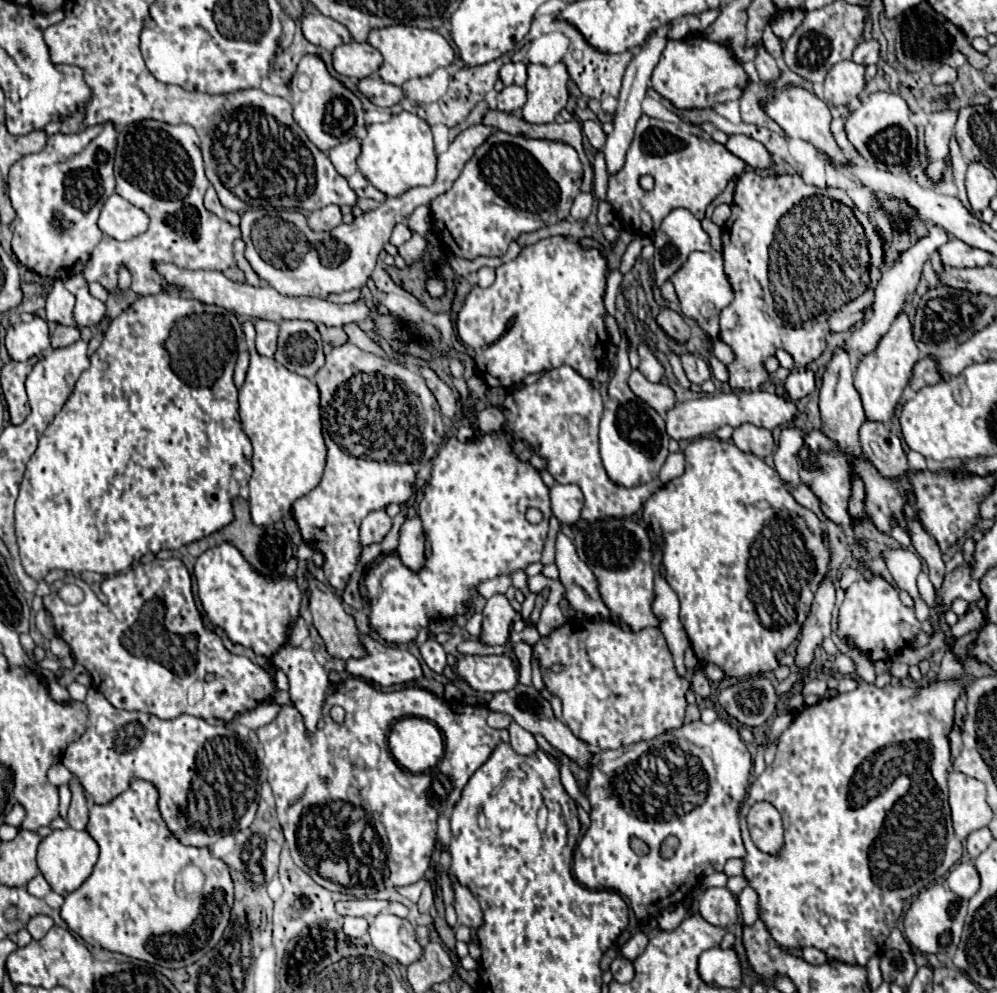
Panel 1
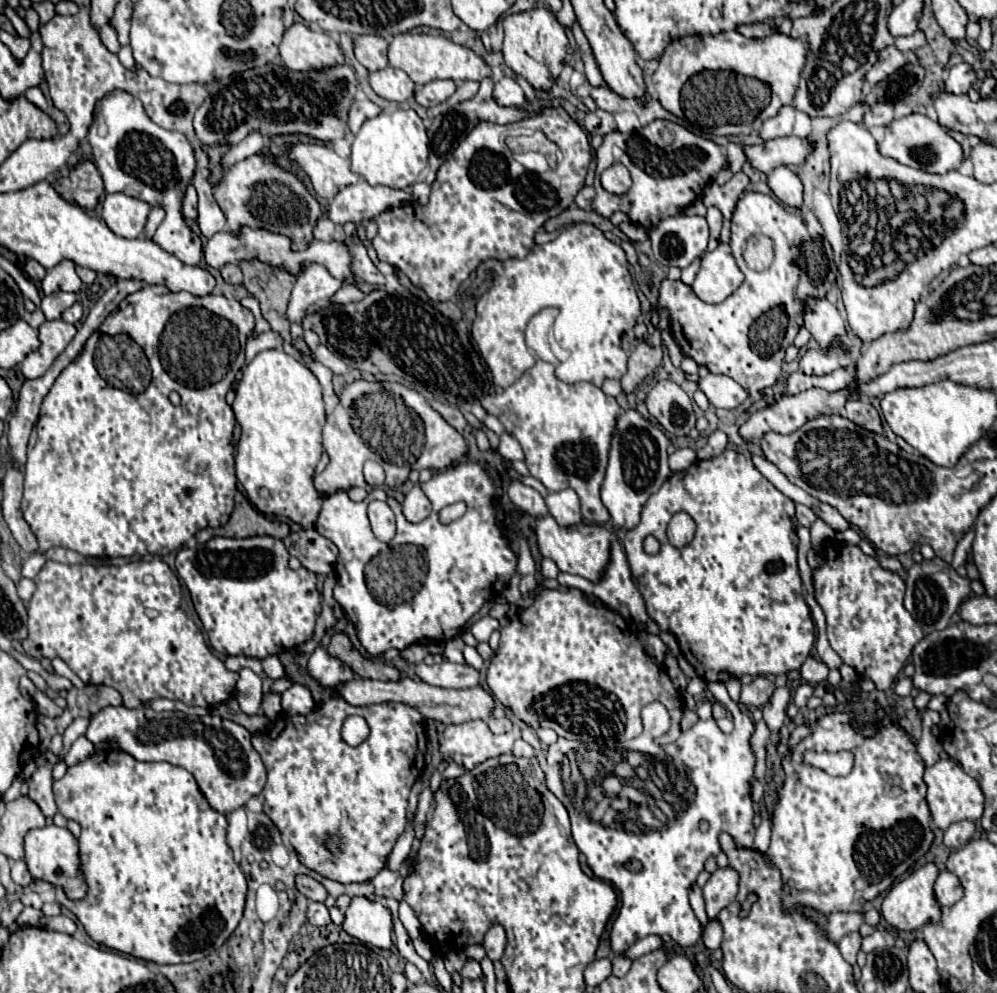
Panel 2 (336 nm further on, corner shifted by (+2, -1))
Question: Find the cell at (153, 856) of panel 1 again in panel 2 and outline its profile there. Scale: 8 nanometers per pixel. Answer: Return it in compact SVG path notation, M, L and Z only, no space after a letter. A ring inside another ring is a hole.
M100 751L76 765L68 767L66 775L60 781L54 781L54 797L56 797L58 811L66 819L78 821L82 827L78 845L80 845L82 871L86 875L86 883L88 883L86 899L70 901L64 895L62 887L56 887L56 901L60 905L68 907L78 917L78 921L84 925L84 929L92 937L92 941L96 941L98 945L116 949L120 953L132 955L136 959L146 959L146 961L154 961L154 963L192 963L202 957L208 957L210 953L218 951L224 945L224 941L232 935L232 931L238 927L238 923L242 919L244 899L246 899L246 877L244 877L240 865L232 859L232 851L226 845L226 825L228 825L226 817L214 809L210 809L210 805L202 797L194 777L186 769L170 765L170 763L136 761L134 757L130 757L124 751L108 751L108 753Z

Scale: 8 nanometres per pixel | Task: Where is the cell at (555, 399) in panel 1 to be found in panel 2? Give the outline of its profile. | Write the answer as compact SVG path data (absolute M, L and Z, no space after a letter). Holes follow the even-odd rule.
M538 359L532 369L498 395L498 401L498 419L522 445L530 475L542 481L548 491L574 489L582 503L582 515L592 523L606 523L610 513L600 501L600 485L616 417L622 413L616 399L590 383L568 385L560 381L556 367Z

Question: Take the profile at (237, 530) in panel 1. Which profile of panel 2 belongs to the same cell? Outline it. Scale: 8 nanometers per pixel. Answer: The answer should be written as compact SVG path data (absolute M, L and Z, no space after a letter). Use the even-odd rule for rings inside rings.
M238 493L236 495L236 507L230 517L230 521L218 529L202 529L196 533L196 543L206 543L212 537L258 537L258 535L268 535L276 539L284 539L288 535L288 527L282 523L274 523L266 519L260 511L256 511L250 501Z

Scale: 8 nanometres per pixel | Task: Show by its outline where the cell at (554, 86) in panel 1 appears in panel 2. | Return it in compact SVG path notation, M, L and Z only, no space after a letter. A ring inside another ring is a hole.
M536 7L520 15L508 15L504 19L504 61L516 75L524 77L534 89L548 91L560 77L566 65L566 45L568 37L564 27L554 19L554 13L544 7Z

